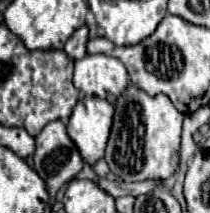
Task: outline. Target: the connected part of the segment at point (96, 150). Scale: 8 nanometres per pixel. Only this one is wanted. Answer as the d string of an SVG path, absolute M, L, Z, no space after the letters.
M82 97L68 121L68 137L76 143L84 163L94 165L104 157L112 129L114 105L98 97Z

